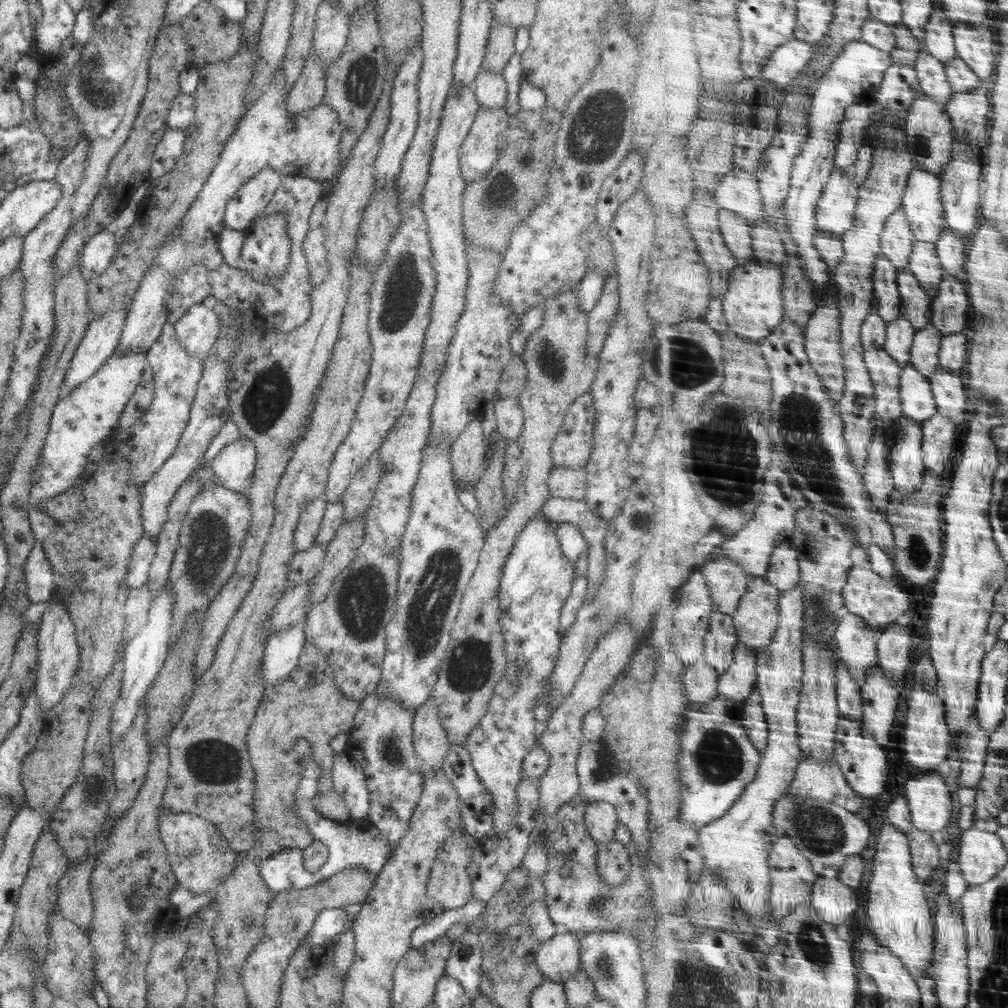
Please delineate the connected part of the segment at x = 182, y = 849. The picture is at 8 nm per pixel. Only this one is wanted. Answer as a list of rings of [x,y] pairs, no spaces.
[[[164,811],[159,817],[159,833],[177,882],[191,893],[215,892],[236,866],[238,854],[232,850],[218,827],[201,816]]]

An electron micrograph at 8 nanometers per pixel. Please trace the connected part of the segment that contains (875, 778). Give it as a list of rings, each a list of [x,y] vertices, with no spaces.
[[[847,716],[841,717],[835,756],[842,770],[846,773],[846,778],[850,786],[860,794],[864,802],[868,798],[880,796],[884,792],[888,776],[890,776],[888,754],[884,750],[884,745],[877,740],[877,736],[874,736],[874,732],[870,730],[870,727],[864,720],[854,720]]]

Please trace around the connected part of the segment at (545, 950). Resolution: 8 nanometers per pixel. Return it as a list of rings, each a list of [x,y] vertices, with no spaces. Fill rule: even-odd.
[[[560,930],[550,940],[541,944],[536,954],[536,964],[551,982],[563,984],[580,968],[580,937]]]

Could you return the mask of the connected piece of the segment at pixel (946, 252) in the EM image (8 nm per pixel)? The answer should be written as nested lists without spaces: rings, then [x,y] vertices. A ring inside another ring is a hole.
[[[947,228],[937,242],[937,247],[945,272],[956,276],[965,275],[970,247],[965,234],[958,234],[955,230]]]

